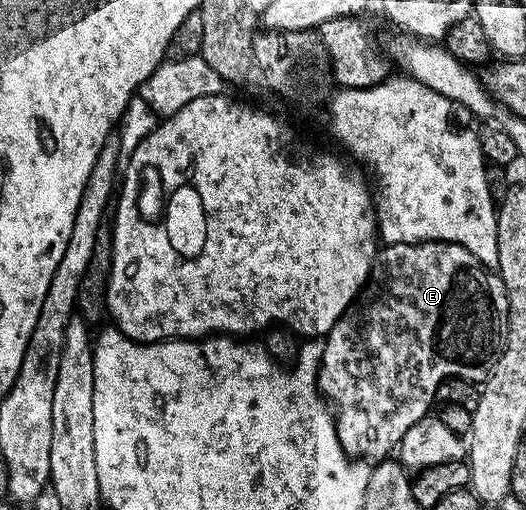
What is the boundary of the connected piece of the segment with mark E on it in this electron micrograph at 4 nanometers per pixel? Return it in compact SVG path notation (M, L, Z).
M422 240L420 244L388 244L378 249L375 262L371 265L371 275L368 276L366 284L363 285L363 291L355 297L354 302L345 310L345 314L336 322L327 332L323 345L323 363L319 366L319 391L329 401L330 407L333 409L335 418L335 429L337 430L337 438L341 442L341 446L346 450L348 457L362 458L367 462L378 462L388 459L398 449L402 442L403 435L415 422L423 416L428 415L431 403L435 400L435 391L439 388L442 380L447 380L450 376L456 376L459 380L477 380L483 382L490 375L495 364L499 360L499 356L503 352L504 340L507 336L507 311L509 310L509 302L506 298L505 286L502 284L502 278L499 277L498 271L485 267L485 265L477 258L473 258L473 254L469 254L469 250L462 248L460 244L444 244L437 240Z

